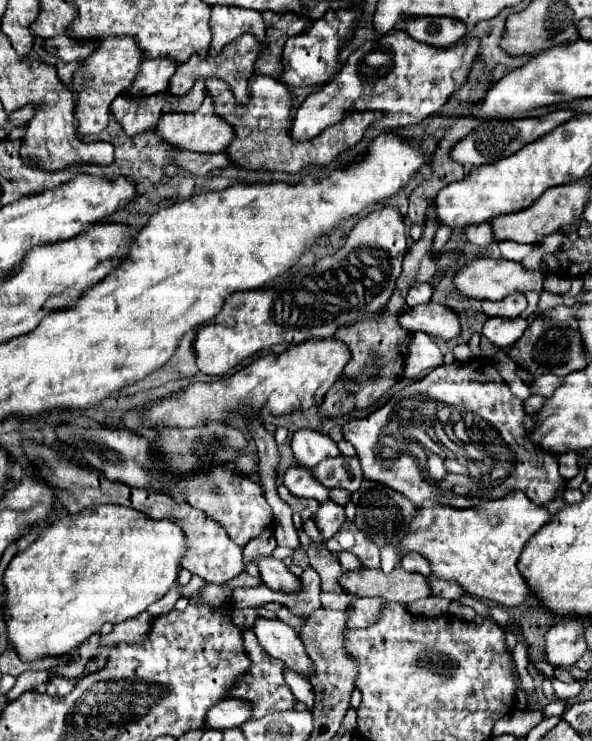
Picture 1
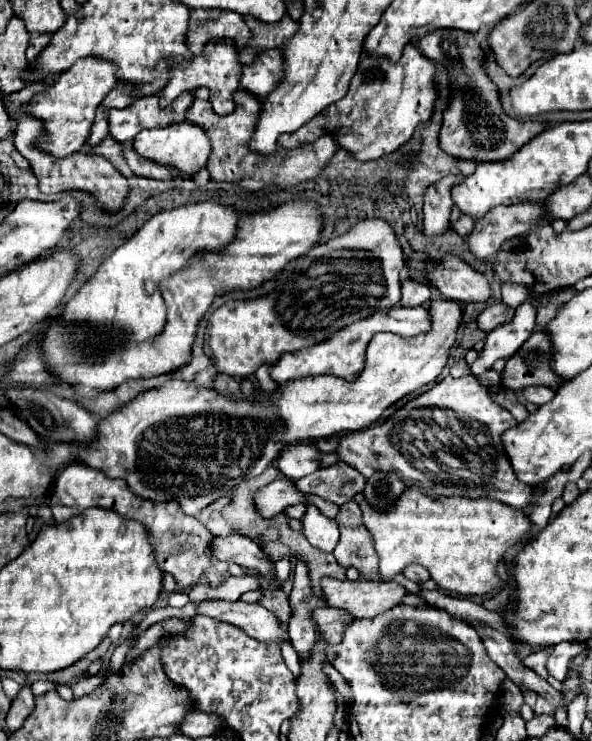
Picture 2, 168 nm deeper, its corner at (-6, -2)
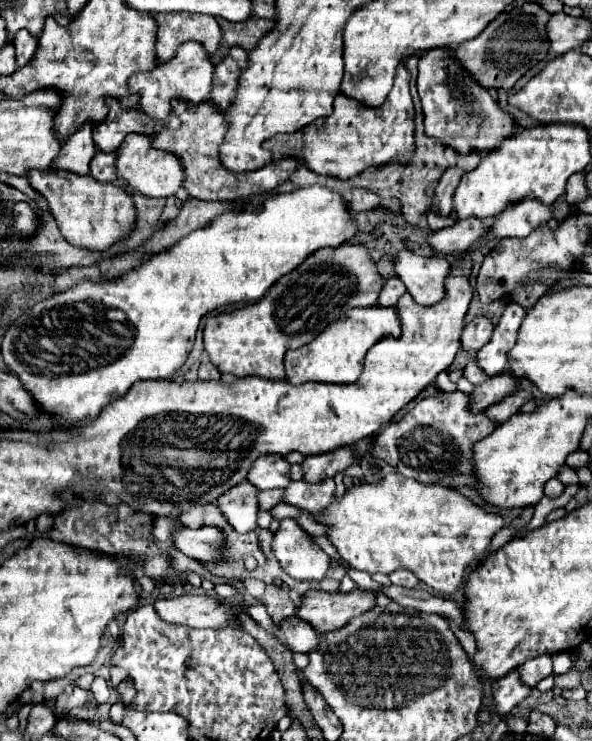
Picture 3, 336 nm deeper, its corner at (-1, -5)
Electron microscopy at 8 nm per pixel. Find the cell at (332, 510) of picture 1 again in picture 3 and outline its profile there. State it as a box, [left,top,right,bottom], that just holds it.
[272,519,330,579]

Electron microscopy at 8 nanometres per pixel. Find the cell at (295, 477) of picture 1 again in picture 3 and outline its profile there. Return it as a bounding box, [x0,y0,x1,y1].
[218,481,258,533]

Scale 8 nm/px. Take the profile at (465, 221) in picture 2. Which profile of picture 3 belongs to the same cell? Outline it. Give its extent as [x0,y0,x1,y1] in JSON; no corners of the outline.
[426,209,455,231]

